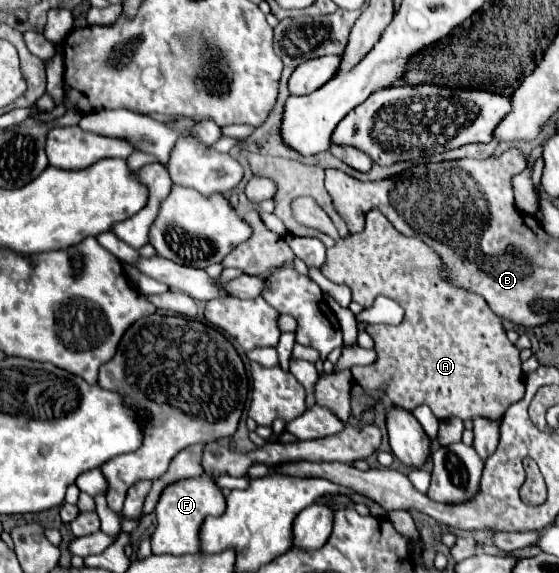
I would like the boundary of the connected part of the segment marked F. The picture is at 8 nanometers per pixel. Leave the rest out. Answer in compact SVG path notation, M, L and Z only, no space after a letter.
M198 476L190 480L180 480L168 490L162 492L160 502L156 506L156 518L158 526L154 534L150 536L152 544L152 554L172 554L172 556L182 556L182 554L196 554L200 552L200 526L206 516L220 516L226 508L226 500L220 492L220 488L212 482L212 476Z

